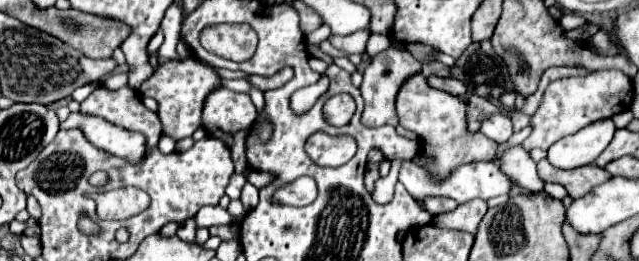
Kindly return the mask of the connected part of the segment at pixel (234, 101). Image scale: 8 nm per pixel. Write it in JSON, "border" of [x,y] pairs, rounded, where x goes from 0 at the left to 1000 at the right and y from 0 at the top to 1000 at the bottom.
{"border":[[[336,341],[336,356],[330,356],[330,372],[324,372],[324,387],[318,395],[318,448],[315,448],[315,487],[324,502],[324,517],[346,533],[358,586],[362,609],[368,625],[368,655],[380,663],[387,640],[387,579],[383,579],[383,540],[387,517],[393,502],[393,479],[402,448],[399,402],[393,387],[393,372],[387,372],[387,356],[371,356],[371,349],[358,349],[358,341]]]}

